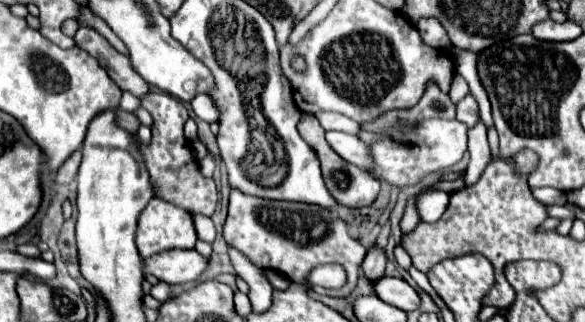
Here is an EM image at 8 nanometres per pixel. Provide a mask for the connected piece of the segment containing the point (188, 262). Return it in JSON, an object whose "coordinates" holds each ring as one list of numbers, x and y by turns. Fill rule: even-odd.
{"coordinates":[[166,250,144,260,144,274,152,274,166,284,184,284,194,282,206,266,208,260,200,258,196,250]]}

